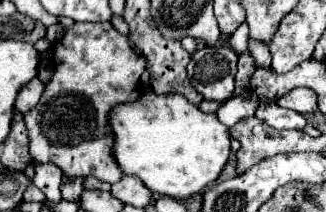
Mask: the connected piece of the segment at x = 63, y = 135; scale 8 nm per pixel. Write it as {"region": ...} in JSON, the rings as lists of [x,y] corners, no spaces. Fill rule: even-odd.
{"region":[[[76,22],[64,30],[64,36],[52,46],[54,52],[54,74],[46,84],[46,90],[36,108],[24,114],[30,138],[30,156],[34,162],[56,164],[66,180],[78,176],[94,176],[102,182],[118,182],[122,172],[110,154],[110,128],[108,128],[108,110],[122,102],[132,102],[140,96],[138,80],[146,69],[146,60],[130,48],[130,42],[124,34],[116,32],[110,22]]]}

